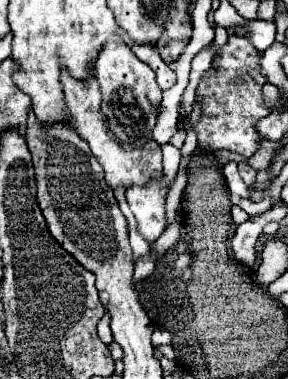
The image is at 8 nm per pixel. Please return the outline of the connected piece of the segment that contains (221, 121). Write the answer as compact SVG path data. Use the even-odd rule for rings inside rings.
M227 28L227 34L227 44L217 50L211 68L201 76L197 86L197 102L201 104L201 118L195 124L197 146L205 152L227 148L243 158L251 158L263 140L263 136L255 130L255 124L271 112L261 94L267 78L261 74L261 52L249 42L249 38L231 28Z

